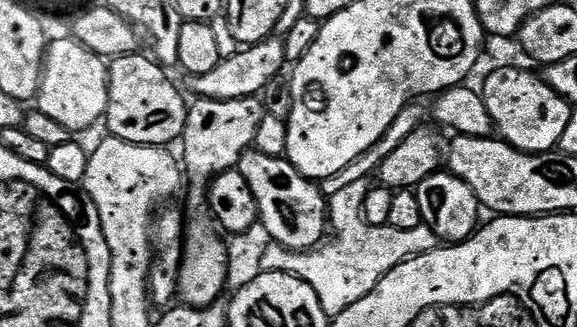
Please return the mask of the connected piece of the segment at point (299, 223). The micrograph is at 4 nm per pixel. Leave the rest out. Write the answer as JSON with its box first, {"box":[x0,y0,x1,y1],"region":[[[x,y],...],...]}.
{"box":[238,151,329,249],"region":[[[258,151],[243,154],[238,171],[245,175],[257,199],[261,229],[268,233],[276,245],[287,249],[314,249],[329,233],[329,201],[316,182],[301,175],[283,157],[270,157]]]}

